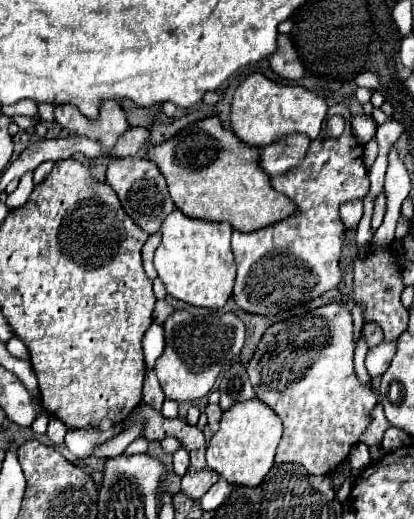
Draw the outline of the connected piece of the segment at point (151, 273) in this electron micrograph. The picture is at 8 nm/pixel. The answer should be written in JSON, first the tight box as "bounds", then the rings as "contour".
{"bounds":[143,232,161,280],"contour":[[[155,232],[153,236],[147,238],[147,242],[145,242],[145,246],[143,246],[143,268],[145,268],[145,272],[147,272],[147,276],[149,276],[151,280],[157,278],[157,270],[155,270],[155,266],[153,266],[153,254],[155,254],[155,250],[157,250],[159,242],[161,242],[161,234]]]}

